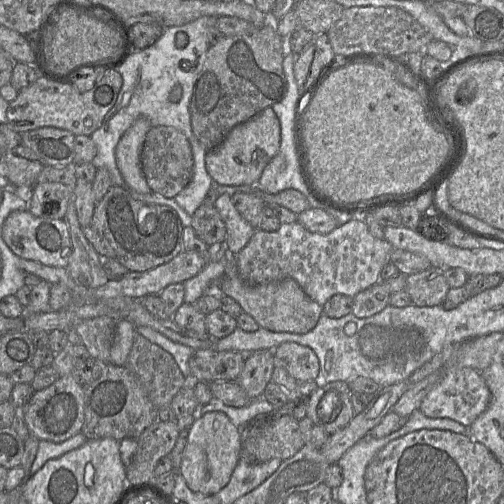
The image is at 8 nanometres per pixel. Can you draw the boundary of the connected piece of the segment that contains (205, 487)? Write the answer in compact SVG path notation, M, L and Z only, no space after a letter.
M221 411L207 412L194 420L188 431L187 445L178 472L190 490L202 494L215 494L228 484L240 459L241 448L241 428L234 425L230 418Z

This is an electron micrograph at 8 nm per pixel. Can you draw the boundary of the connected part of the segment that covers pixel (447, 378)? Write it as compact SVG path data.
M448 366L443 378L422 401L419 411L428 418L448 418L469 427L487 409L490 401L491 393L480 372Z

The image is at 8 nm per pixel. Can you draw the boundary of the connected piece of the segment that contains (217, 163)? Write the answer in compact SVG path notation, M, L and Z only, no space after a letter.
M268 107L236 125L219 146L206 153L206 170L214 184L256 186L265 167L277 155L280 141L280 121L273 109Z

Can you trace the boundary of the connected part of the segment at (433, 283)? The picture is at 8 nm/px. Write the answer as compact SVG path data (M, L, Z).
M430 267L406 277L405 292L410 296L413 305L431 307L444 303L450 289L444 272L440 268Z

